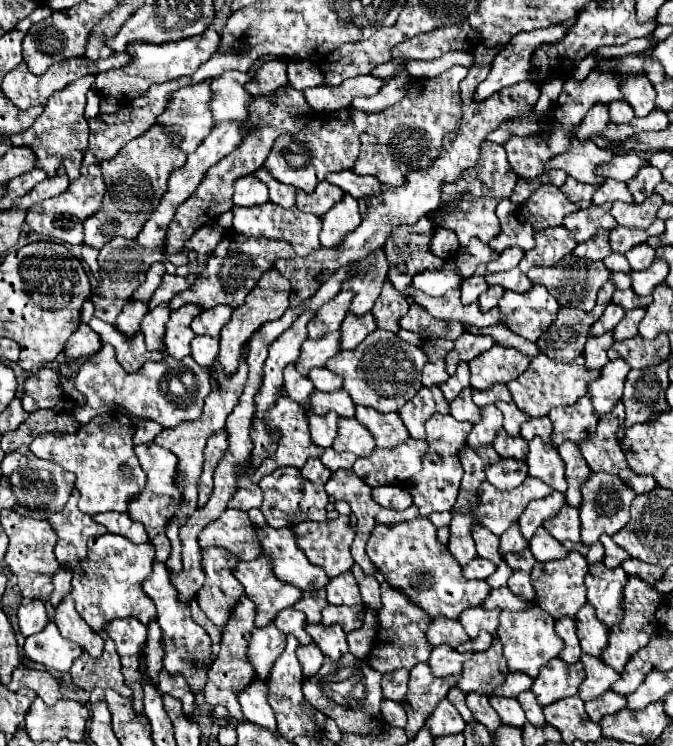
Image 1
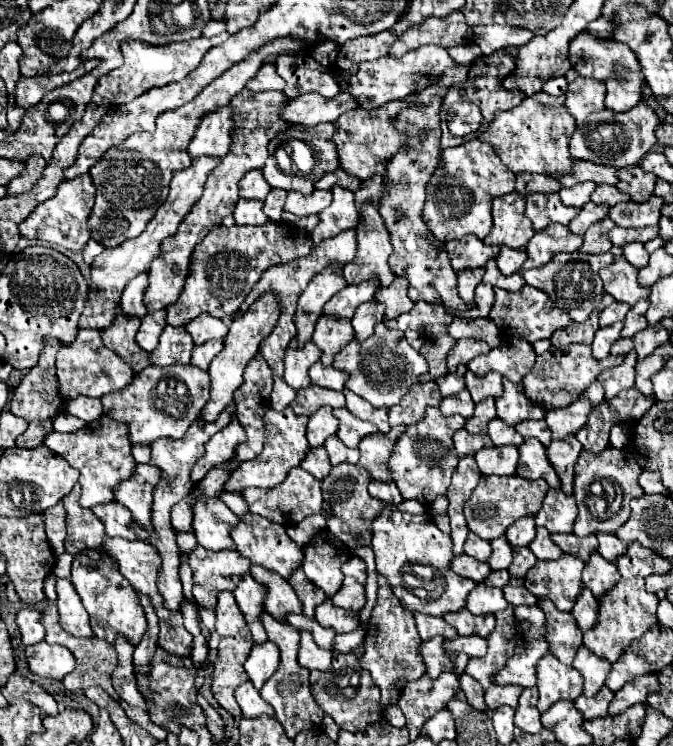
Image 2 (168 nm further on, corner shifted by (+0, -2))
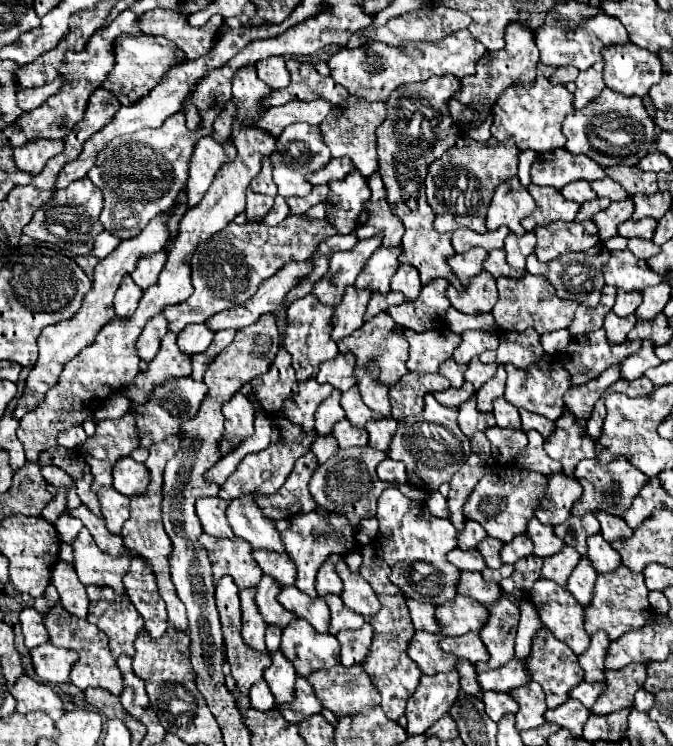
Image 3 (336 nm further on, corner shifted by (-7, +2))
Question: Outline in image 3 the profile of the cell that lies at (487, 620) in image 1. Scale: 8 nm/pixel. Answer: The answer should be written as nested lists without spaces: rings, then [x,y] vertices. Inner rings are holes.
[[[457,594],[453,600],[449,600],[449,604],[437,606],[437,622],[441,624],[443,636],[461,636],[467,632],[479,632],[487,620],[487,616],[489,614],[483,608],[483,604],[477,604],[477,600],[469,600],[469,596],[461,596],[461,594]]]

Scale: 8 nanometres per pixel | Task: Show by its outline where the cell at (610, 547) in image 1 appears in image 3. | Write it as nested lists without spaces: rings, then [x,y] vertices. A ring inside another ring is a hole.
[[[593,512],[595,518],[601,524],[601,534],[607,542],[613,542],[617,538],[629,538],[631,536],[631,528],[625,524],[623,518],[619,516],[609,516],[609,512]]]

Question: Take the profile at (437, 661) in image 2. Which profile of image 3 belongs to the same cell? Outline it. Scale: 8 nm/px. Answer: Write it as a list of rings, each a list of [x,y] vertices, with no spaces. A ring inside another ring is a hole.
[[[415,632],[409,642],[407,654],[423,674],[431,676],[439,672],[449,672],[453,670],[453,664],[459,660],[457,656],[449,656],[447,652],[441,652],[439,638],[441,638],[439,634]]]

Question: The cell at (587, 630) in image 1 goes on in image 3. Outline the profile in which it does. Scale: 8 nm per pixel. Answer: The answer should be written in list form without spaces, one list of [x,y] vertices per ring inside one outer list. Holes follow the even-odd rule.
[[[583,556],[577,564],[577,568],[573,570],[573,574],[567,580],[567,590],[577,598],[577,602],[581,606],[587,606],[591,596],[593,596],[593,584],[595,584],[597,572],[595,568],[589,564],[589,556]]]

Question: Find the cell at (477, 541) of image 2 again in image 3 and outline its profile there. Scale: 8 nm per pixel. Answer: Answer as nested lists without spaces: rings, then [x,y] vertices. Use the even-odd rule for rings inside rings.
[[[465,520],[465,528],[459,532],[457,546],[459,546],[461,550],[475,548],[485,536],[487,536],[487,532],[481,528],[481,524],[477,524],[477,522],[473,522],[473,520]]]

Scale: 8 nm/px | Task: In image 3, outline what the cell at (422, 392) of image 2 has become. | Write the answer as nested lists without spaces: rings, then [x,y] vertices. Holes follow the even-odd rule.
[[[407,372],[391,390],[391,418],[399,420],[405,416],[417,416],[423,410],[423,396],[427,392],[447,390],[451,384],[439,374]]]

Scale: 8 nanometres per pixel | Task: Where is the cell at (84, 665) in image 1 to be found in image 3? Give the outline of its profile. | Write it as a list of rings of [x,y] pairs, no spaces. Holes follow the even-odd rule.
[[[59,602],[45,616],[45,628],[49,632],[49,642],[53,646],[69,648],[69,650],[75,650],[79,654],[79,660],[73,664],[73,670],[71,670],[71,682],[79,690],[85,690],[89,686],[99,686],[99,688],[109,690],[115,696],[121,694],[121,690],[123,690],[123,678],[121,678],[121,672],[115,666],[115,658],[109,652],[109,640],[107,640],[105,632],[101,632],[97,626],[89,624],[87,620],[81,620],[77,616],[69,616],[65,612],[65,608],[61,608]]]

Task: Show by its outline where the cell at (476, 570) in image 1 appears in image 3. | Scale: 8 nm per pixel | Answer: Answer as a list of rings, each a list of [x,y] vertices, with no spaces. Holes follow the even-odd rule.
[[[453,548],[449,554],[447,554],[447,560],[457,566],[459,570],[477,570],[481,572],[485,568],[485,562],[483,562],[483,556],[471,548],[471,550],[461,550],[461,548]]]

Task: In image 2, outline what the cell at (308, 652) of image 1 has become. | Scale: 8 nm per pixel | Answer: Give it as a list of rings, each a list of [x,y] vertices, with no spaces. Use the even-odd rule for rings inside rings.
[[[302,632],[300,650],[298,650],[298,662],[300,666],[308,670],[328,670],[332,662],[332,652],[320,648],[312,638],[310,632]]]

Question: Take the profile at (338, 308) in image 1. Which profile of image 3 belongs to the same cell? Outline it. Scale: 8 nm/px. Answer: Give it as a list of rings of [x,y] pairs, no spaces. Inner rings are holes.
[[[379,246],[377,252],[373,252],[373,256],[369,258],[369,264],[365,264],[361,274],[357,276],[355,288],[369,288],[373,292],[389,292],[391,276],[399,268],[399,260],[397,260],[399,254],[401,254],[401,246],[399,248]]]

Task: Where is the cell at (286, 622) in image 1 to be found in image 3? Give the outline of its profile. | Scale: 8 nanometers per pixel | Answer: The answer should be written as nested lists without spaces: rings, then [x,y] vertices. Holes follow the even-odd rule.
[[[265,548],[253,550],[253,558],[261,566],[261,570],[273,576],[281,586],[291,586],[295,582],[297,570],[293,568],[293,560],[285,552],[269,552]]]

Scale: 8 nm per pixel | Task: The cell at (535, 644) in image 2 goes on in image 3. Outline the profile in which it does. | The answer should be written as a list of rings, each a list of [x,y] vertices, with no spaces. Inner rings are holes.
[[[511,660],[509,664],[501,666],[497,670],[479,672],[477,682],[479,682],[479,688],[483,692],[489,692],[489,690],[509,692],[511,688],[527,684],[529,682],[529,672],[527,672],[523,660]]]

